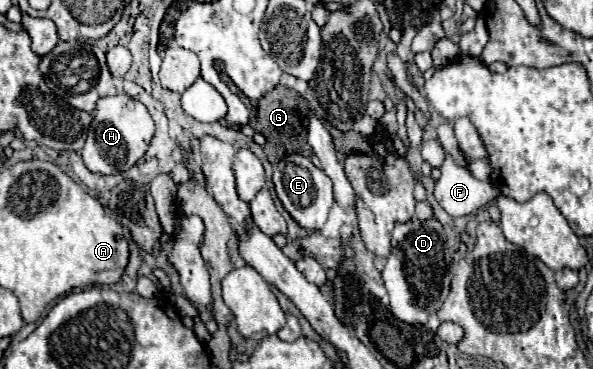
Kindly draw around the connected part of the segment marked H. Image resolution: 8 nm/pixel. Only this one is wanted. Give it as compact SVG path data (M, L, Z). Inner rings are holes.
M118 93L114 97L104 97L98 101L94 121L88 129L88 139L82 149L84 165L98 175L118 175L128 171L140 157L144 157L148 149L148 141L152 141L154 133L154 121L148 113L148 109L136 101L130 99L124 93Z

